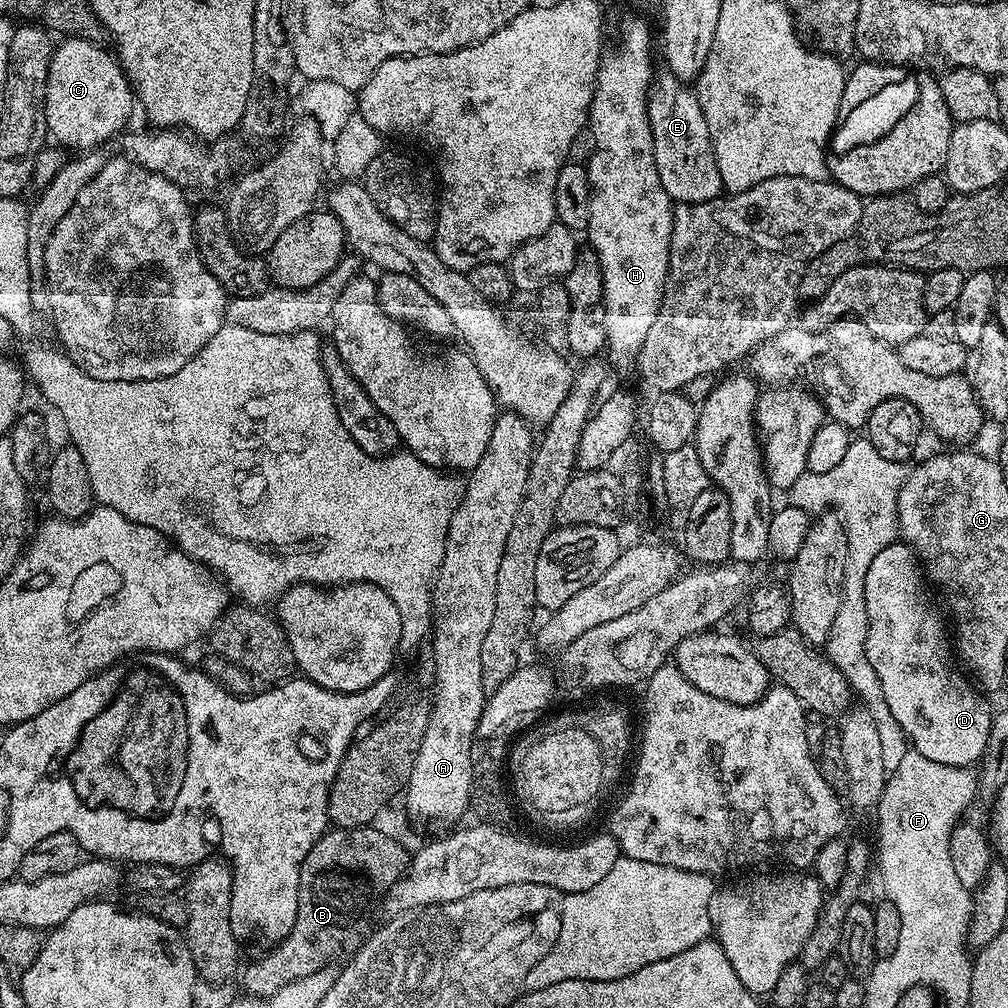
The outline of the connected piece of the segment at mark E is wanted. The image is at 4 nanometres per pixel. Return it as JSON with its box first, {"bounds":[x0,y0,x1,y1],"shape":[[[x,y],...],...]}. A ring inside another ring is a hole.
{"bounds":[648,71,724,204],"shape":[[[671,71],[657,75],[648,89],[648,117],[650,130],[654,138],[654,162],[658,166],[658,178],[662,178],[662,186],[672,184],[668,196],[675,203],[701,204],[702,202],[719,199],[724,190],[722,174],[718,174],[718,162],[714,154],[714,146],[710,138],[710,130],[706,126],[704,105],[695,91],[691,92],[685,81],[672,75]]]}

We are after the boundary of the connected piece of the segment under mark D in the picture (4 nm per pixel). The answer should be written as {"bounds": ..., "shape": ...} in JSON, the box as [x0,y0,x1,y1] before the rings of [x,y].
{"bounds":[864,542,994,768],"shape":[[[903,542],[886,546],[886,550],[882,550],[874,558],[874,562],[870,562],[864,587],[868,618],[866,656],[870,658],[870,666],[874,666],[874,674],[878,674],[882,682],[882,694],[888,707],[887,715],[893,716],[897,726],[912,739],[911,747],[926,754],[930,762],[967,768],[983,757],[984,749],[989,744],[988,735],[992,729],[994,708],[979,696],[981,693],[975,687],[972,689],[968,685],[969,677],[958,667],[949,629],[948,632],[944,629],[943,618],[928,601],[924,584],[926,585],[926,576],[922,571],[920,558]]]}

